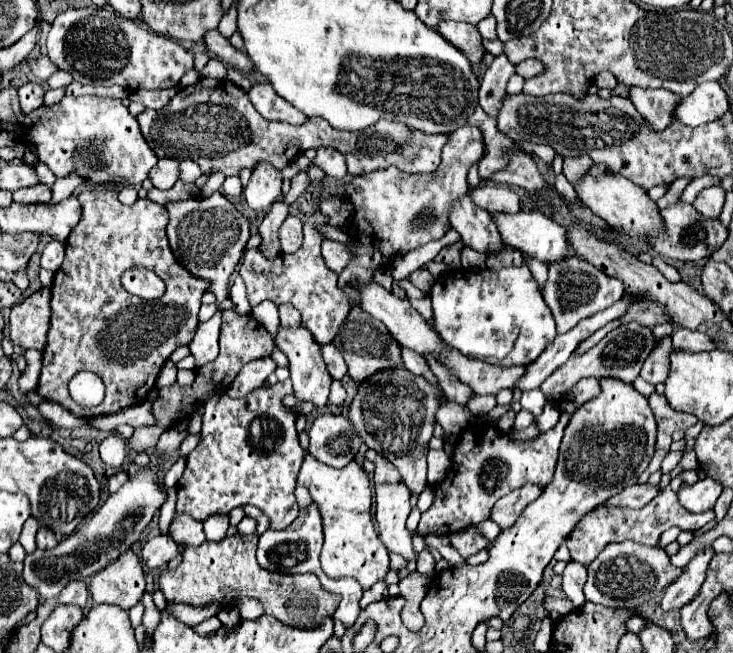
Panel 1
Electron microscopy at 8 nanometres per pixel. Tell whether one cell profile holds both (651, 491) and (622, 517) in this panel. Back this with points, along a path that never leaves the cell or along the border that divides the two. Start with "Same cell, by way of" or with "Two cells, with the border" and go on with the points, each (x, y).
Two cells, with the border (600, 507), (604, 507), (604, 509), (618, 507), (639, 509), (651, 502), (658, 494)

